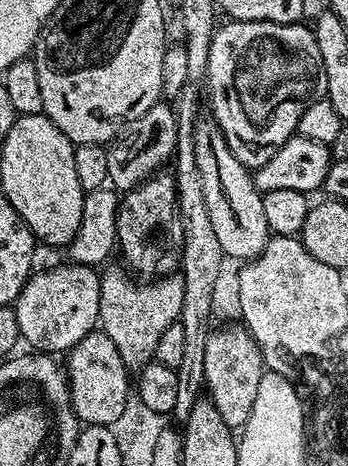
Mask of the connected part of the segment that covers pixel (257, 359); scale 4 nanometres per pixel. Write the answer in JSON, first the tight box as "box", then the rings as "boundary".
{"box":[204,327,265,427],"boundary":[[[239,327],[221,333],[212,332],[205,343],[204,381],[205,393],[221,411],[221,419],[232,427],[246,425],[257,399],[257,386],[265,372],[262,351],[246,328]]]}

